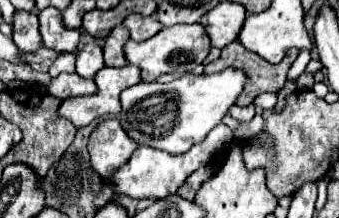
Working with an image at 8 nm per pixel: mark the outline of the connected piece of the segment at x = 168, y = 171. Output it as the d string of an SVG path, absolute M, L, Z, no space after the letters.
M223 122L217 124L207 136L203 142L195 144L187 154L181 154L181 156L175 156L175 154L169 154L165 150L157 150L157 148L151 148L151 146L145 146L145 144L139 144L137 150L133 152L131 160L127 164L123 164L109 180L103 182L103 186L111 184L113 186L113 202L117 196L129 196L129 198L135 198L135 200L143 200L143 198L151 198L151 200L165 200L167 196L175 194L177 188L203 164L207 164L211 160L211 156L219 150L223 150L225 146L229 146L231 142L231 130L229 126L225 126Z

